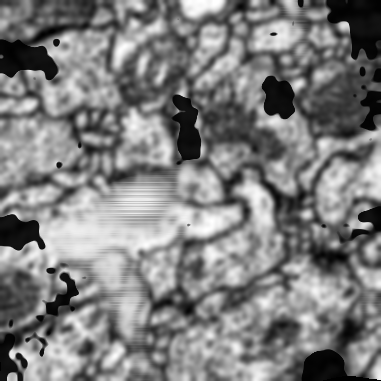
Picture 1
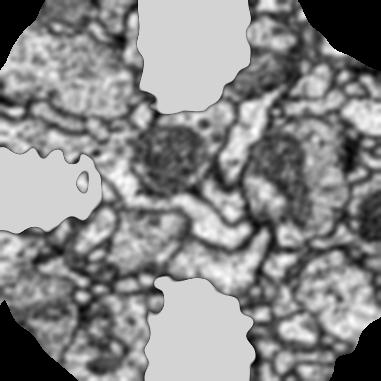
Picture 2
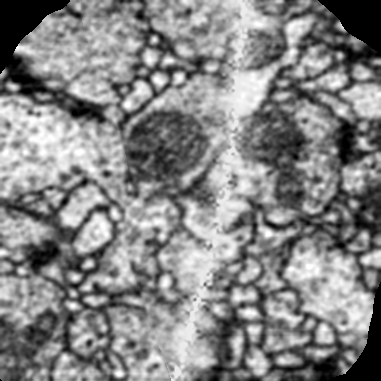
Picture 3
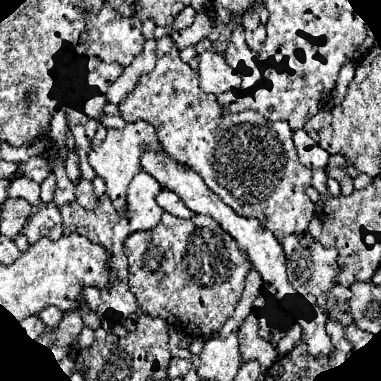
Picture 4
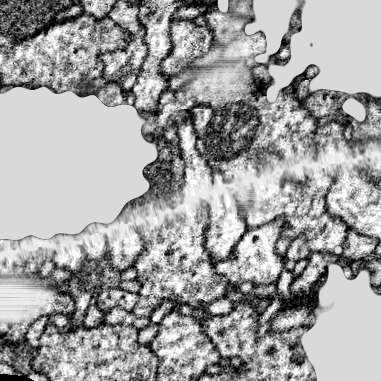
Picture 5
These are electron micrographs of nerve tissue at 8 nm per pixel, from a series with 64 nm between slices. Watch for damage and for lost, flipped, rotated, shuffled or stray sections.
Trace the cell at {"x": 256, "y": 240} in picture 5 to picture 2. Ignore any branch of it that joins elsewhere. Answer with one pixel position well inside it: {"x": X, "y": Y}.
{"x": 217, "y": 275}

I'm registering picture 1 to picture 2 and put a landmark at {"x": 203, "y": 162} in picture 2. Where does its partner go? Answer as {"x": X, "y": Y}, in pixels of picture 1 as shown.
{"x": 169, "y": 175}

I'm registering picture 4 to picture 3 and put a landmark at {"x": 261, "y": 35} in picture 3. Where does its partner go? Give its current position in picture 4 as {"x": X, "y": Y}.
{"x": 310, "y": 281}

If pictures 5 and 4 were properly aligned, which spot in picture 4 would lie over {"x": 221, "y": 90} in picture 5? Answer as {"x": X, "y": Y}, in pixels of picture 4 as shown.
{"x": 217, "y": 303}

